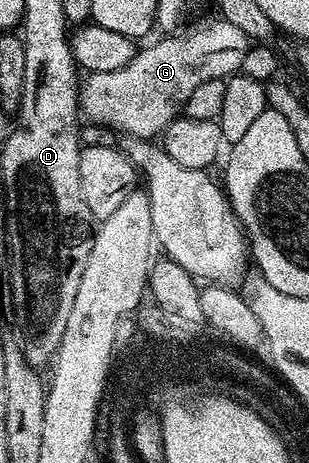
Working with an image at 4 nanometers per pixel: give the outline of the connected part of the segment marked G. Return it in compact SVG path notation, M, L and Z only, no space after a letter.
M215 18L212 24L203 24L184 36L167 34L156 42L152 48L140 47L135 56L121 70L90 73L82 81L79 90L79 106L82 115L90 123L103 124L114 129L116 133L128 132L135 140L150 141L151 136L158 137L169 126L169 122L180 115L183 103L201 86L201 82L227 80L242 69L245 56L253 47L253 41L238 26L232 26L222 18Z

